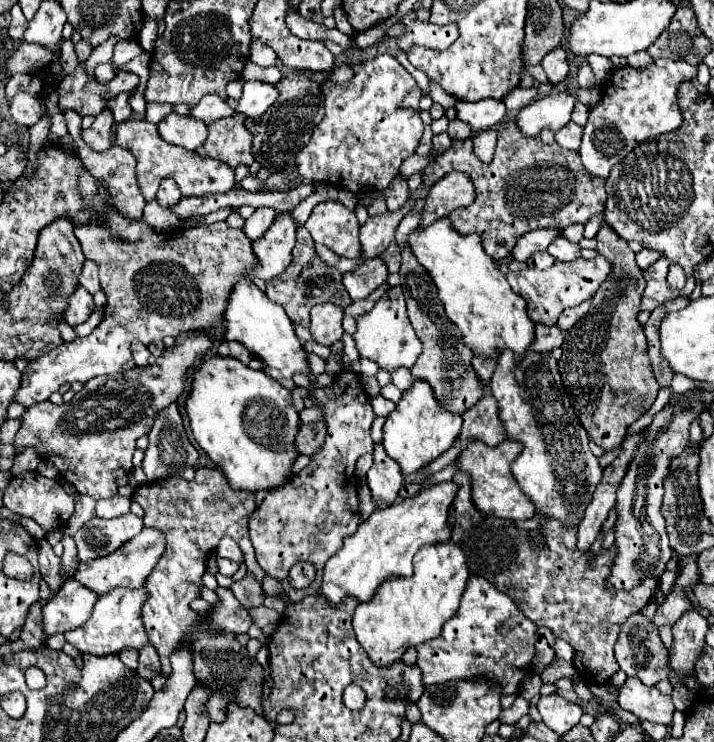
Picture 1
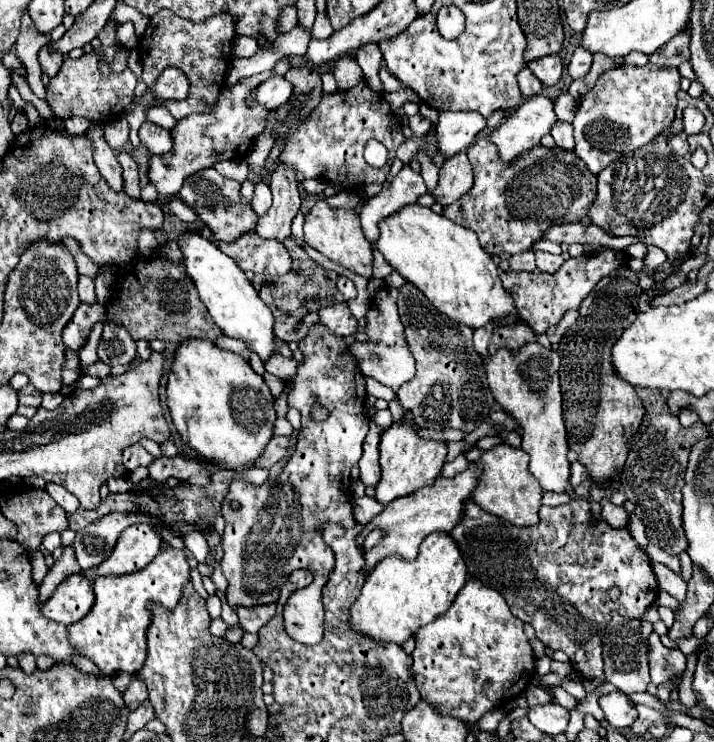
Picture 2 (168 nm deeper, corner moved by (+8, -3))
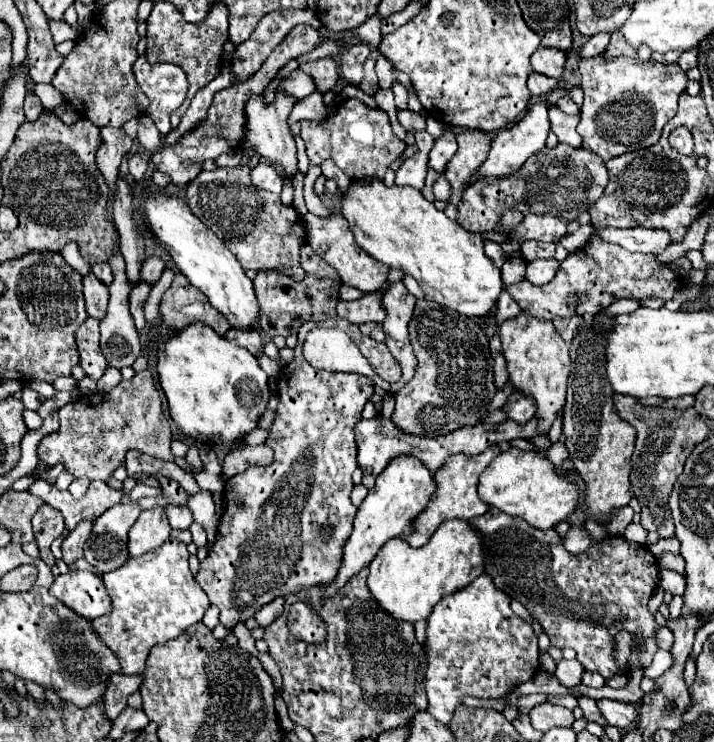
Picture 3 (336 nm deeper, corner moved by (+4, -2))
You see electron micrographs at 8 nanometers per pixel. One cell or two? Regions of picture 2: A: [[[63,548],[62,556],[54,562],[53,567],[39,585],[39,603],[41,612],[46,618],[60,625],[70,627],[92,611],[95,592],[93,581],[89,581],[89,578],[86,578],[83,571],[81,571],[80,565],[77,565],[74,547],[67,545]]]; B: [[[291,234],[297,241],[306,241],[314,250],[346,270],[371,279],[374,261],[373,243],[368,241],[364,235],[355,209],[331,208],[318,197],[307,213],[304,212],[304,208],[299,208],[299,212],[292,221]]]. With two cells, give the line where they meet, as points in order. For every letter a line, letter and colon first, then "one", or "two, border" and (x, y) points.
A: two, border (80, 571), (72, 572), (68, 575), (40, 604)
B: two, border (307, 213), (302, 224), (303, 240)

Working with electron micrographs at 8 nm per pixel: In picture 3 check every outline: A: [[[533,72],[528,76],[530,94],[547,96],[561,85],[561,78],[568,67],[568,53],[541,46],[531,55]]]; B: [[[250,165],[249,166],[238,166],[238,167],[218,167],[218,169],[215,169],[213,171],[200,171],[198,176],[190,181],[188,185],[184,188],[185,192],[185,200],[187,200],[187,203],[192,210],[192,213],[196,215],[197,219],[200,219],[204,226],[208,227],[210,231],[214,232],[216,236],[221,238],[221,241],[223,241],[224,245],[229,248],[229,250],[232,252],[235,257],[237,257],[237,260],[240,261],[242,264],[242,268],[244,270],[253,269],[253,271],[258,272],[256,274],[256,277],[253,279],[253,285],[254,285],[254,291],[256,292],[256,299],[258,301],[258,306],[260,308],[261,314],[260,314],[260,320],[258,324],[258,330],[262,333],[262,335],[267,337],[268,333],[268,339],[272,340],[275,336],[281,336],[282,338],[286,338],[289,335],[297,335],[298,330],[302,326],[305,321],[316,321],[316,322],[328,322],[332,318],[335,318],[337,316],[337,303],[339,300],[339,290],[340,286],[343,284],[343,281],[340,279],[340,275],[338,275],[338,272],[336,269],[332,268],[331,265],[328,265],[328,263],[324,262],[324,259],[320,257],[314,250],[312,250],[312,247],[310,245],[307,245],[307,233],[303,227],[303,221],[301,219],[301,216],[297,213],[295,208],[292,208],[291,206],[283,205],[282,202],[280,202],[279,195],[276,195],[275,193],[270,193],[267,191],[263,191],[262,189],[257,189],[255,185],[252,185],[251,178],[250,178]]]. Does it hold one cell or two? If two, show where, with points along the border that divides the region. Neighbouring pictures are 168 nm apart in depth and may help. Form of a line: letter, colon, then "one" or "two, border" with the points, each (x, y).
A: two, border (533, 72), (539, 72), (557, 78), (560, 81)
B: two, border (305, 243), (298, 251), (304, 274), (300, 280), (276, 270), (258, 272)

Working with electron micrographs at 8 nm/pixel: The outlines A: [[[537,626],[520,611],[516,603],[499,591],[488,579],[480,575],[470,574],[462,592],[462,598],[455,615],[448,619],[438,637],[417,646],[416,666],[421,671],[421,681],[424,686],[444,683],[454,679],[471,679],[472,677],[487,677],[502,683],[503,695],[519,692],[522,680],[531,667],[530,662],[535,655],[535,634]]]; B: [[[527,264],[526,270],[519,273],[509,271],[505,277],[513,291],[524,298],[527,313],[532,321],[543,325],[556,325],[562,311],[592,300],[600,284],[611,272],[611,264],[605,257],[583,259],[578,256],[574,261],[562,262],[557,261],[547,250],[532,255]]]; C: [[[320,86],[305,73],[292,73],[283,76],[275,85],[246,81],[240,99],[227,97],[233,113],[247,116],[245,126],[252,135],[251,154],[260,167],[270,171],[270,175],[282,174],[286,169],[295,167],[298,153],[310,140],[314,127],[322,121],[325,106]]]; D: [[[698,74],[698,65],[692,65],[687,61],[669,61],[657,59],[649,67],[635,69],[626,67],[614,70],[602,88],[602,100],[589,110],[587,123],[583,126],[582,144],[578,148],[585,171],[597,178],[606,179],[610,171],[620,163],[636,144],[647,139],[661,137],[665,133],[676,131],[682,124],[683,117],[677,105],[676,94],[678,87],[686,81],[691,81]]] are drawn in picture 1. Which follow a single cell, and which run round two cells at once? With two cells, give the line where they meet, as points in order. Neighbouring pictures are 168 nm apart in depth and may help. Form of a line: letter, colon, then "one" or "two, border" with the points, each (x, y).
A: one
B: two, border (556, 259), (550, 266), (543, 269), (528, 268)
C: two, border (275, 85), (275, 101), (260, 116), (247, 118)
D: one

